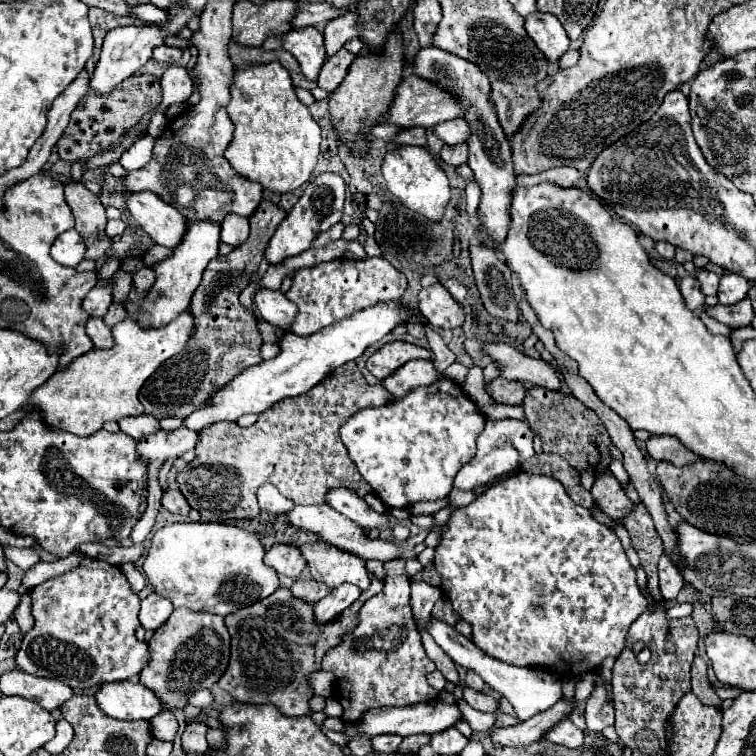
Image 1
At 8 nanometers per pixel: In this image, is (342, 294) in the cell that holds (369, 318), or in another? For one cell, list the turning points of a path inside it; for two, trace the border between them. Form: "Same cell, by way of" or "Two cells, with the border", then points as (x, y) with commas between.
Two cells, with the border (308, 337), (308, 335), (328, 328), (328, 325), (348, 319), (354, 313), (359, 313), (364, 309), (368, 309), (368, 307), (402, 302)

